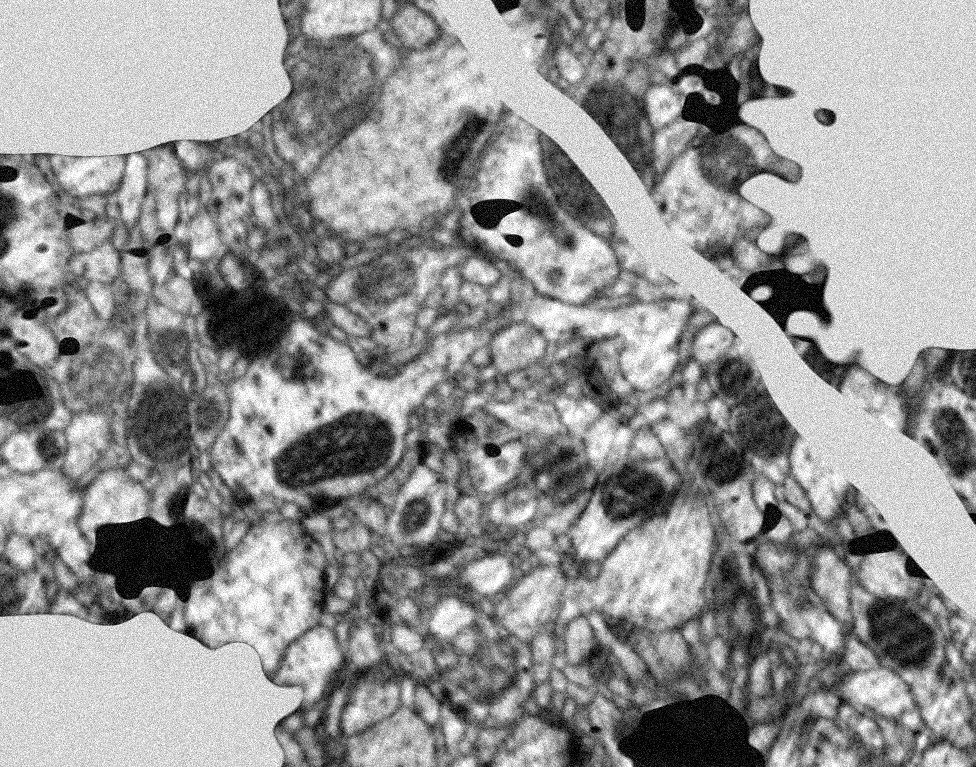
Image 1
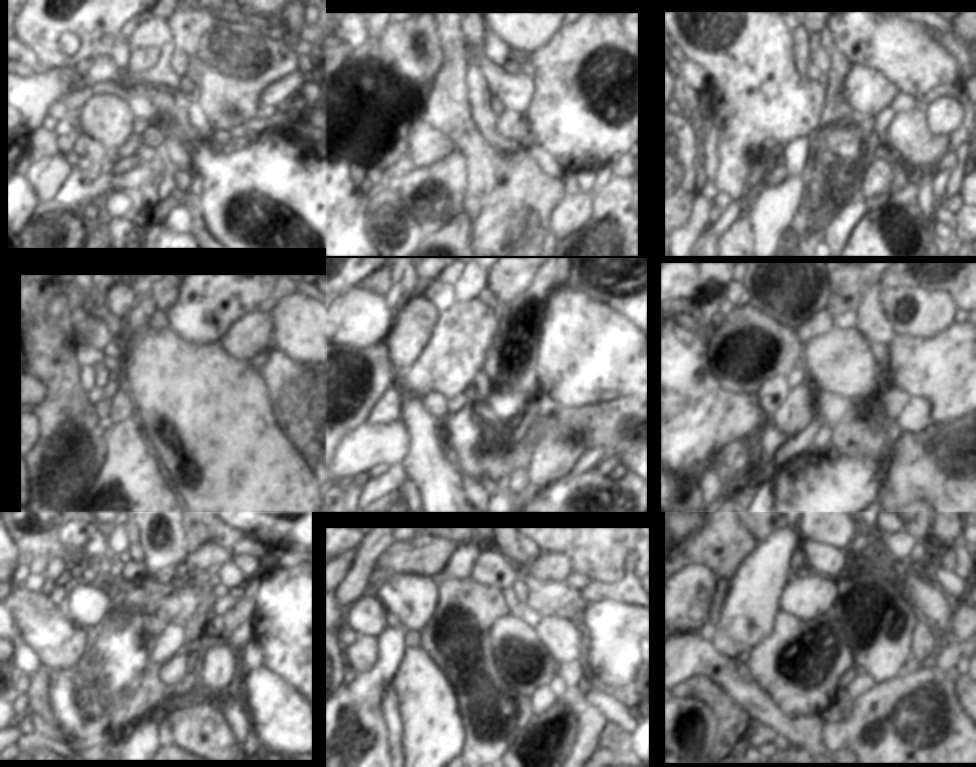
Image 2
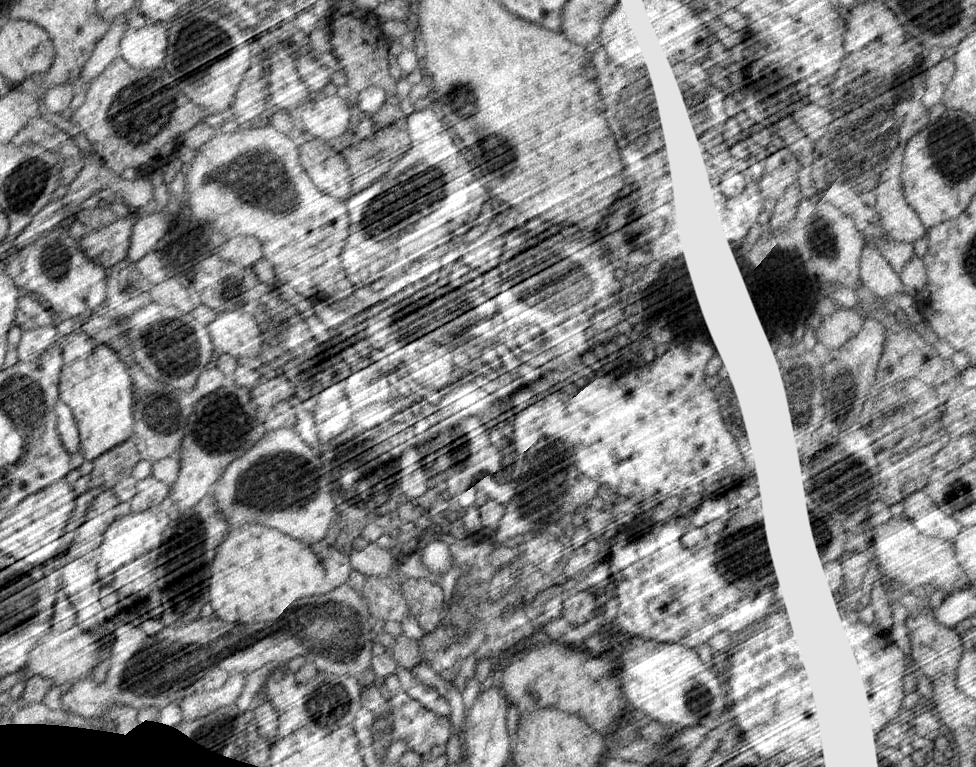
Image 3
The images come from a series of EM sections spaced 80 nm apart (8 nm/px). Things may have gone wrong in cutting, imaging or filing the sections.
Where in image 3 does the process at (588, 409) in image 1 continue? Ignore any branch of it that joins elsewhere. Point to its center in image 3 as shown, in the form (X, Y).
(368, 385)

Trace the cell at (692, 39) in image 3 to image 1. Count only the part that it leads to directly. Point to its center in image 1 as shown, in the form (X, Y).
(352, 5)

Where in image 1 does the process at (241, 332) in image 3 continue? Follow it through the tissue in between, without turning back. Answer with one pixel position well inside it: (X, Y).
(708, 343)

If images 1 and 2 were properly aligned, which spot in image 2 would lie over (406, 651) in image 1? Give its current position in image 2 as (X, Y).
(171, 682)

